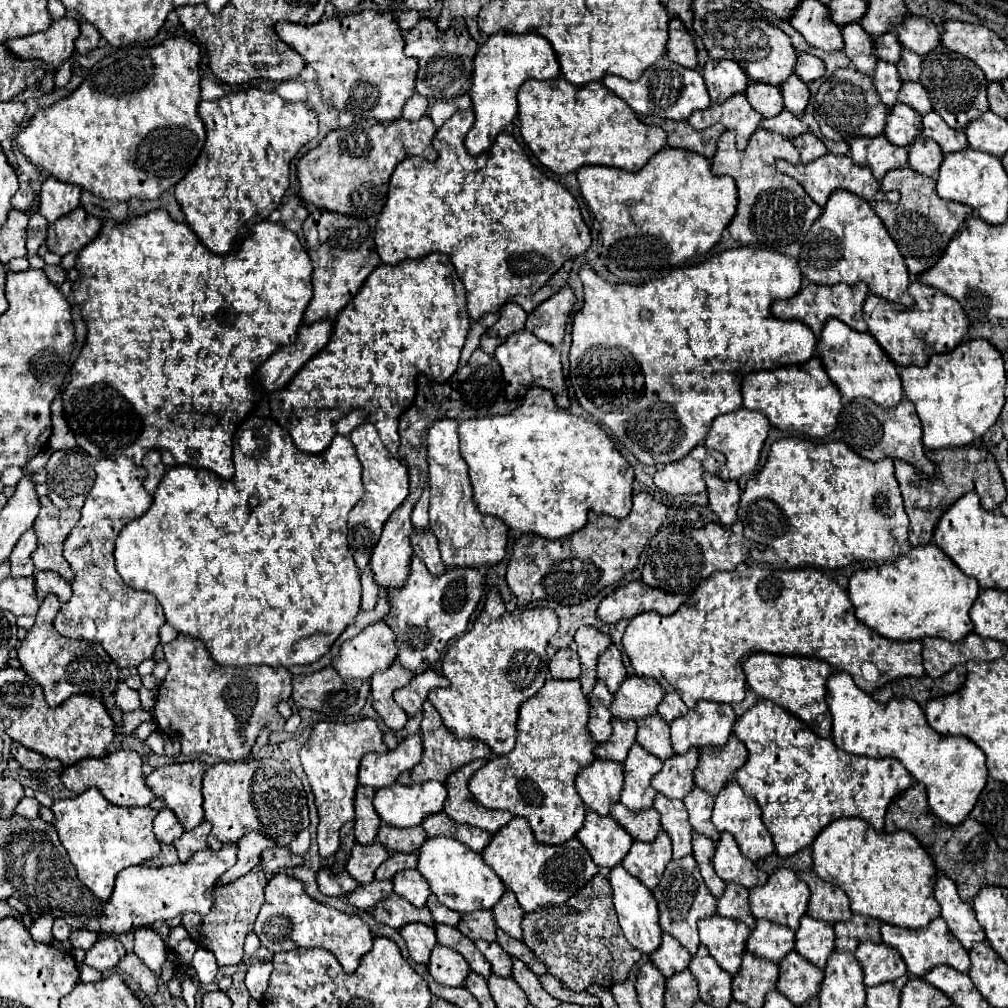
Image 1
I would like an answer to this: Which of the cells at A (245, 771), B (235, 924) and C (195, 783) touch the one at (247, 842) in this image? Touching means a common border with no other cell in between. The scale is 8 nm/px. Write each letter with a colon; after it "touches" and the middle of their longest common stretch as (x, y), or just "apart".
A: touches (262, 834)
B: touches (239, 877)
C: apart

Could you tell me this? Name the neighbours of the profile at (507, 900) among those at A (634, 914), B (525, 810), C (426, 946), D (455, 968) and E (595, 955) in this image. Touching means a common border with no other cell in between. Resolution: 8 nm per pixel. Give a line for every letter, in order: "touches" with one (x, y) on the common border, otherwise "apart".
A: apart
B: apart
C: apart
D: apart
E: touches (521, 927)

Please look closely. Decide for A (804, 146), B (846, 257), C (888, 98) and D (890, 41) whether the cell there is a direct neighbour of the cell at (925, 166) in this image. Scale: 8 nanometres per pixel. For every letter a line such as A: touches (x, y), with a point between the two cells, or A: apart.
A: apart
B: apart
C: apart
D: apart

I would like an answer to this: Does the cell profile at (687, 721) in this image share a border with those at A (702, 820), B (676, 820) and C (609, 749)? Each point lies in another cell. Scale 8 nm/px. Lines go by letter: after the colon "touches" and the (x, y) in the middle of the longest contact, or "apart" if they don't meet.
A: apart
B: apart
C: apart

